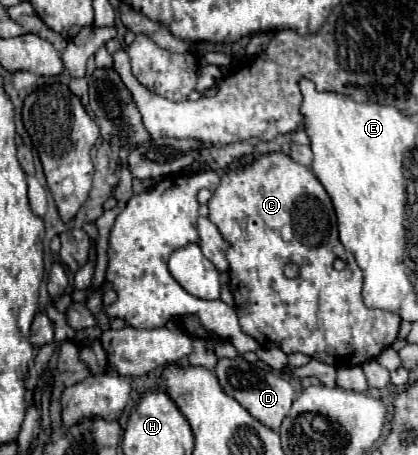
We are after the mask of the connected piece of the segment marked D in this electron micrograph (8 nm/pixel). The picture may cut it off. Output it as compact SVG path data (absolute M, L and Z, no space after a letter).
M221 358L215 366L215 374L217 374L217 380L219 380L225 394L235 398L261 424L265 424L267 428L279 432L279 426L281 426L283 418L289 414L291 404L293 404L293 396L295 396L293 386L285 378L273 374L271 370L265 372L261 368L255 368L253 364L243 362L239 358L235 358L235 360Z

